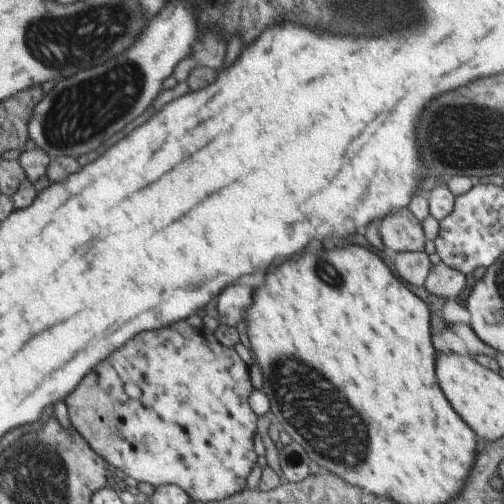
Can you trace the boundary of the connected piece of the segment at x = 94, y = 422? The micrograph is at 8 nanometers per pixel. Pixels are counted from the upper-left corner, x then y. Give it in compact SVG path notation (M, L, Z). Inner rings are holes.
M178 322L178 326L168 326L166 330L146 330L146 334L134 338L130 346L122 346L110 362L102 362L102 366L66 398L66 404L73 428L98 455L110 462L112 469L119 468L136 482L154 487L180 486L193 501L208 503L224 501L244 491L246 476L256 464L254 434L258 418L248 402L252 388L248 366L234 347L223 346L208 330L202 330L200 336L194 334L186 322ZM190 334L198 342L188 340ZM184 348L188 348L186 352L194 350L202 354L202 368L198 368L196 374L188 368L192 360L188 358L190 354L184 354ZM126 384L138 386L142 394L138 398L127 396Z

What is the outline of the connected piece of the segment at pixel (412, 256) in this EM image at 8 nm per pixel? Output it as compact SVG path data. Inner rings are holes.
M405 251L392 254L394 268L398 276L412 286L424 286L430 270L433 268L429 255L424 251Z

